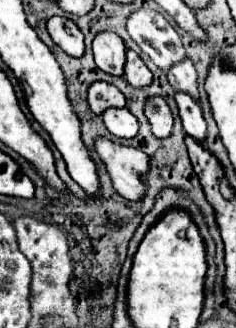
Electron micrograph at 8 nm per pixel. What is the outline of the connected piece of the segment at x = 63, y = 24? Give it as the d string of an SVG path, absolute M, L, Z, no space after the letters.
M51 17L47 21L47 31L51 39L71 57L81 57L83 55L83 33L79 31L77 25L73 25L71 19L67 17Z

